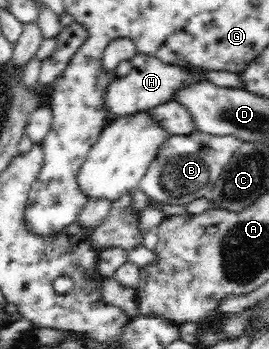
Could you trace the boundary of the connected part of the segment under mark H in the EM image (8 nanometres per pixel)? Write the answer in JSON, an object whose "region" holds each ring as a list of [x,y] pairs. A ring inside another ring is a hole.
{"region":[[[136,54],[134,58],[131,58],[131,61],[132,72],[126,78],[113,77],[110,88],[108,88],[106,109],[108,109],[110,120],[144,109],[152,109],[168,101],[174,101],[176,94],[182,88],[208,82],[208,77],[204,71],[190,71],[186,67],[164,64],[153,56]]]}

